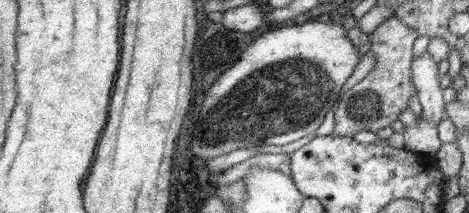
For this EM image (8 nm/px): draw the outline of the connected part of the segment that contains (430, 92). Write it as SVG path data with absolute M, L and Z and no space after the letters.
M424 51L412 64L412 81L418 91L418 100L422 106L422 118L438 124L445 118L443 90L440 88L440 72L432 54Z

